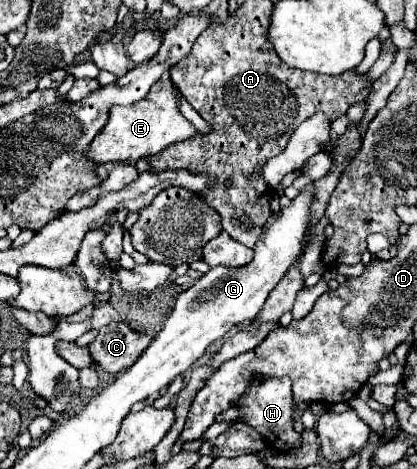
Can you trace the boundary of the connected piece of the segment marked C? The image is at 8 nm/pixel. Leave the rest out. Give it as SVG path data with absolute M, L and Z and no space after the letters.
M109 323L99 329L99 335L89 343L93 367L105 373L121 373L131 367L153 335L133 331L127 323Z

